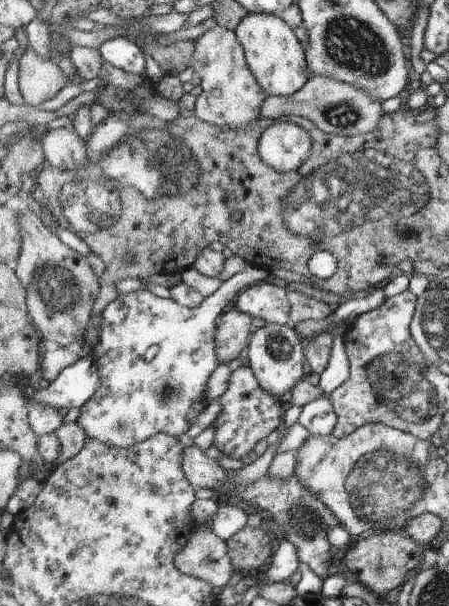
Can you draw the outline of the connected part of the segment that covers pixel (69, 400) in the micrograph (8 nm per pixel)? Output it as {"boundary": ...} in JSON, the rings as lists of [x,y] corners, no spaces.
{"boundary":[[[84,349],[77,365],[65,369],[49,387],[29,391],[28,396],[30,401],[51,405],[55,409],[73,410],[86,405],[94,397],[100,383],[94,358],[90,350]]]}

